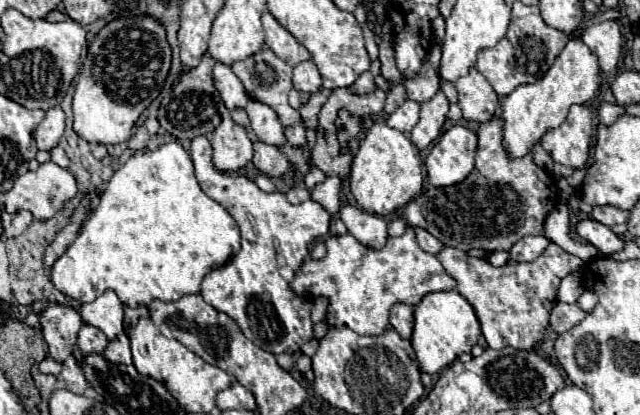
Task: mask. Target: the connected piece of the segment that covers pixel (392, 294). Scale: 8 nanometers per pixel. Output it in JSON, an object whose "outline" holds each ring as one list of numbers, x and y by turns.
{"outline":[[408,227,406,233,400,237,388,237,386,247,380,251,360,245,350,233,346,233,342,237,328,237,326,247,328,247,328,253,324,259,318,259,318,261,306,259,304,261,304,265,300,267,296,279,292,281,290,287,300,295,308,295,308,297,324,295,324,297,328,297,330,305,328,305,326,321,330,327,348,325,352,331,356,331,360,335,380,335,388,329,388,315,390,315,390,307,394,303,416,305,426,293,456,289,456,281,444,271,438,257,420,249,420,245,416,243,416,235,414,235,412,227]]}

